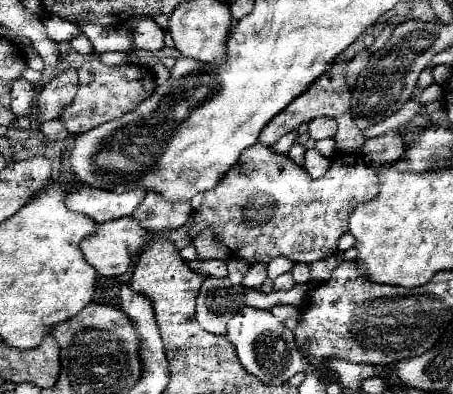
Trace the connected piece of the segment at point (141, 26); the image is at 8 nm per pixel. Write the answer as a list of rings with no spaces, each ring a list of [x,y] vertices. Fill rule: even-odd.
[[[149,16],[141,18],[135,28],[135,48],[141,50],[161,50],[165,38],[165,30],[157,26],[157,22]]]

